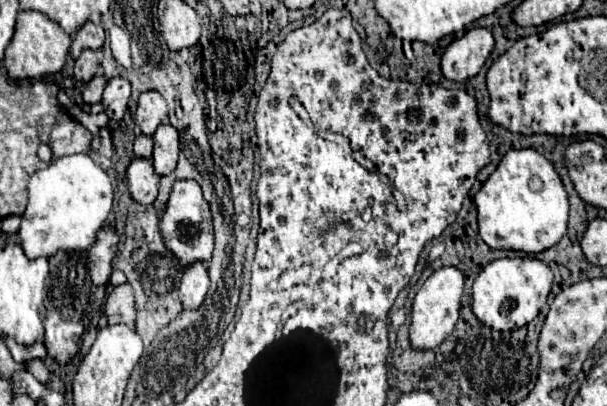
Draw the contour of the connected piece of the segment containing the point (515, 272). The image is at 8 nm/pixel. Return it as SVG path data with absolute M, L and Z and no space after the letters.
M501 258L485 266L473 284L473 312L475 316L493 330L505 332L529 324L545 306L547 296L553 288L551 268L537 258Z

